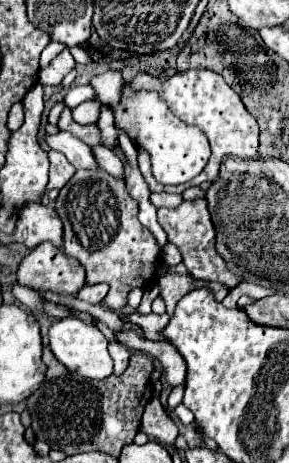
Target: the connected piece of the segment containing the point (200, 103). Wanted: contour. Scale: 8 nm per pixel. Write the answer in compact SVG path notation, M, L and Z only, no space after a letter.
M183 70L183 72L175 72L175 74L165 74L161 78L155 78L151 74L137 74L133 80L131 80L131 86L133 90L153 90L161 96L161 100L167 102L169 110L179 116L185 124L191 124L191 126L197 126L205 132L205 136L209 138L209 144L211 144L211 158L205 166L205 170L193 178L191 182L185 182L185 184L179 184L179 186L163 186L159 184L153 174L151 174L151 162L149 162L149 154L141 148L137 148L137 162L139 162L139 170L145 178L145 182L149 184L149 190L151 192L183 192L191 186L199 186L203 182L213 182L217 176L219 176L219 166L221 166L221 158L223 156L239 156L243 160L251 160L251 158L257 158L259 152L257 152L257 146L259 146L259 126L257 126L257 120L255 116L245 108L245 104L241 102L239 94L223 80L221 74L213 72L213 70Z

